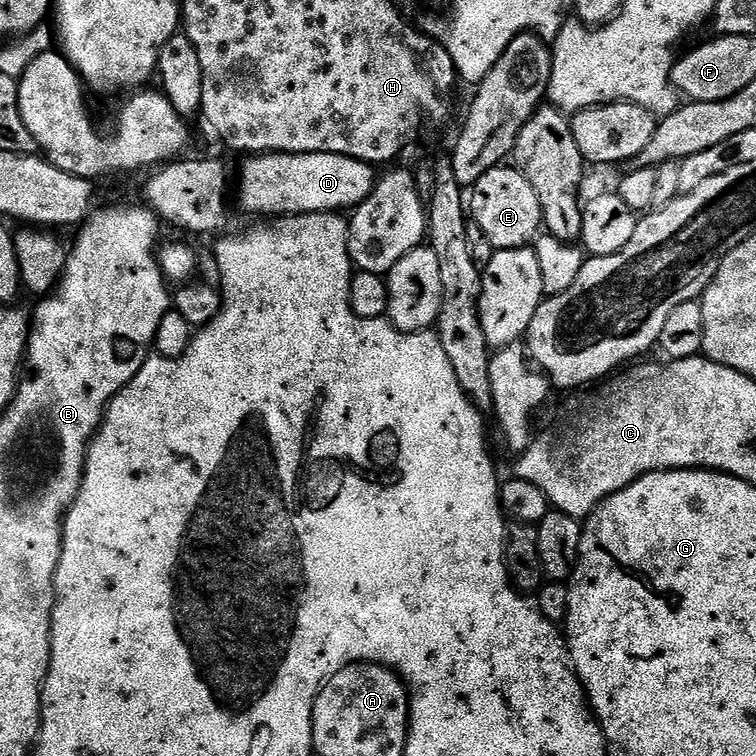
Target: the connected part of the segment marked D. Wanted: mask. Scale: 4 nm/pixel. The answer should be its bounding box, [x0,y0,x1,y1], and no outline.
[240,154,378,216]

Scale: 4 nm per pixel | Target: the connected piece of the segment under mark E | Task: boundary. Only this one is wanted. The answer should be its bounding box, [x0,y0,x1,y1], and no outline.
[470,166,544,249]

